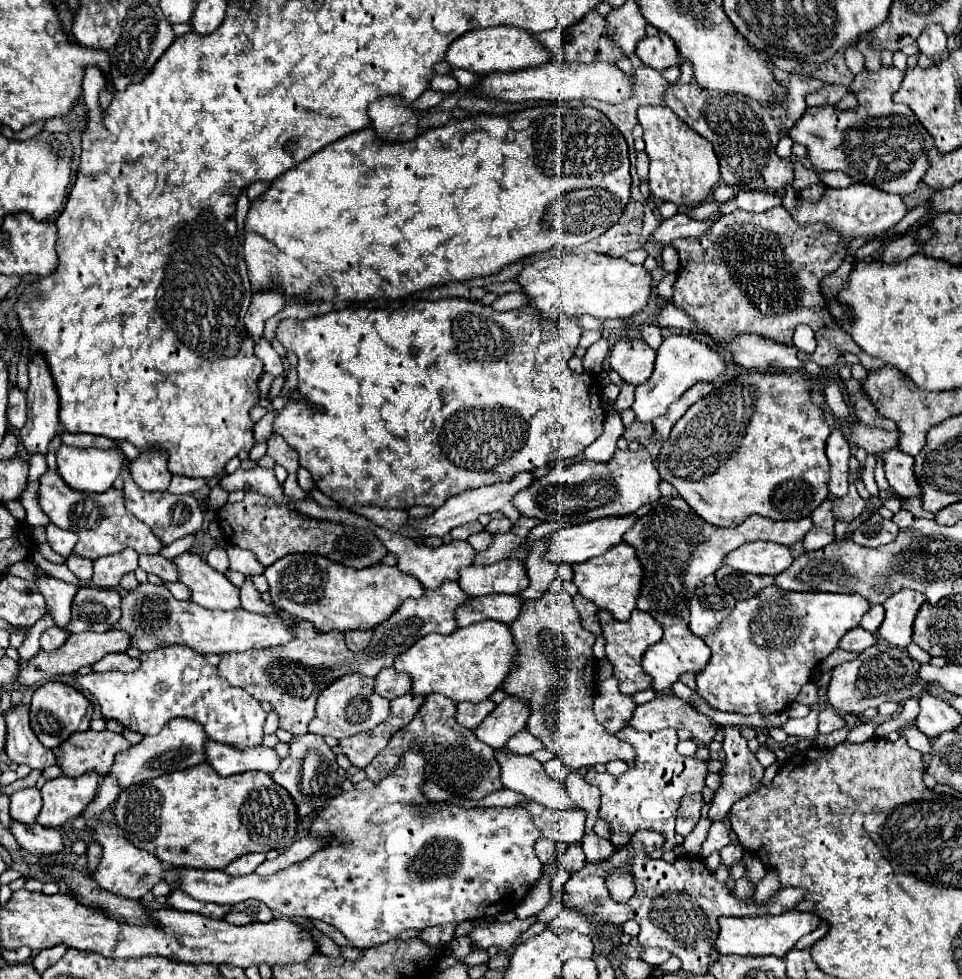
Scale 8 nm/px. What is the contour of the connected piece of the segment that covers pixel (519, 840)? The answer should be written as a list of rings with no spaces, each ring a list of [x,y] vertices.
[[[413,744],[409,746],[409,750],[405,750],[399,758],[397,770],[391,772],[387,778],[383,778],[379,784],[375,784],[371,790],[349,790],[349,792],[339,792],[335,798],[329,800],[329,804],[325,808],[321,808],[321,812],[311,820],[307,834],[315,840],[325,840],[325,846],[321,850],[317,850],[315,854],[311,854],[311,858],[305,858],[303,862],[295,862],[283,870],[279,870],[279,874],[271,874],[271,876],[259,876],[259,874],[249,874],[249,876],[229,876],[225,870],[181,870],[181,888],[191,894],[197,900],[203,902],[215,902],[215,904],[227,904],[233,906],[237,902],[243,900],[259,900],[265,902],[273,912],[285,916],[285,918],[293,918],[293,916],[301,916],[301,918],[313,918],[313,920],[321,920],[327,922],[331,926],[335,926],[339,932],[343,932],[343,936],[359,950],[371,948],[371,946],[379,946],[385,944],[389,940],[395,940],[403,930],[423,930],[427,926],[437,926],[437,924],[449,924],[449,922],[465,922],[465,920],[481,920],[487,916],[497,916],[501,912],[513,910],[523,898],[525,894],[537,884],[537,878],[541,878],[541,870],[543,864],[539,862],[537,854],[535,854],[535,842],[541,838],[539,830],[535,828],[535,824],[531,822],[531,816],[521,808],[461,808],[461,806],[445,806],[445,808],[433,808],[433,804],[423,796],[421,786],[425,784],[425,758],[423,758],[423,746],[421,744]]]

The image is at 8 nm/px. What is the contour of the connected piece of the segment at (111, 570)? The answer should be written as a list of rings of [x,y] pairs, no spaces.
[[[125,548],[123,552],[117,552],[117,554],[111,554],[111,556],[97,558],[93,562],[95,572],[93,572],[91,582],[97,588],[115,588],[115,586],[119,586],[119,580],[139,566],[137,558],[139,558],[139,554],[131,548]]]

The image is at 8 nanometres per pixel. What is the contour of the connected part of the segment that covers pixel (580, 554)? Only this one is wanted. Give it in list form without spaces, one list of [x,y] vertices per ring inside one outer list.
[[[629,514],[629,516],[609,516],[609,518],[599,518],[599,520],[593,520],[593,522],[585,522],[585,524],[577,524],[577,526],[569,526],[569,528],[563,528],[563,530],[557,530],[551,534],[551,548],[547,552],[547,558],[551,562],[569,562],[569,564],[575,564],[575,562],[585,562],[587,558],[593,558],[593,556],[601,556],[605,554],[611,546],[615,544],[621,544],[623,542],[623,534],[627,530],[631,530],[631,526],[637,522],[637,516],[635,514]]]

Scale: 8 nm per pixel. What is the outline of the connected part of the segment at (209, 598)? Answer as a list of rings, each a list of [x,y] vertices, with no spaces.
[[[185,552],[175,558],[175,564],[179,566],[179,580],[193,592],[193,602],[219,610],[241,608],[239,588],[231,584],[225,574],[213,570],[201,556]]]

